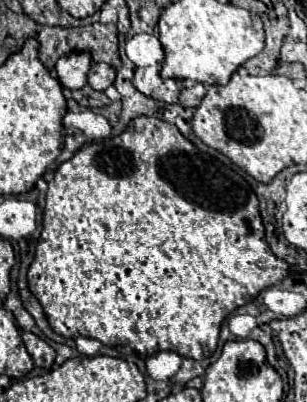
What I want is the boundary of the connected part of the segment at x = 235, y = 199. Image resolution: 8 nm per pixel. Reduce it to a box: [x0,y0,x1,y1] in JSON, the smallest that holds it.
[28,117,290,359]

